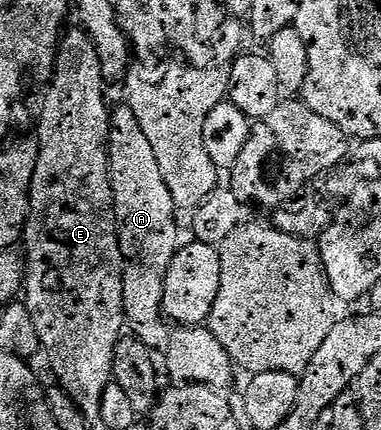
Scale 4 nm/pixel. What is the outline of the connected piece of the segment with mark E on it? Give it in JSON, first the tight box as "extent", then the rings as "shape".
{"extent":[23,29,127,414],"shape":[[[76,29],[71,31],[69,35],[66,33],[60,43],[59,55],[55,62],[55,73],[52,75],[52,77],[54,76],[53,87],[50,88],[49,95],[45,98],[45,107],[41,110],[41,123],[38,124],[37,131],[35,131],[35,137],[38,144],[41,145],[41,151],[35,168],[33,187],[29,190],[29,220],[25,224],[23,235],[23,247],[25,246],[25,254],[23,253],[25,261],[23,266],[23,301],[30,312],[31,320],[35,324],[35,329],[41,341],[41,350],[45,354],[46,352],[49,353],[49,362],[53,365],[53,374],[61,381],[58,382],[60,389],[64,390],[65,395],[77,405],[79,412],[82,414],[85,406],[103,404],[103,391],[107,388],[107,384],[113,381],[115,348],[126,329],[127,319],[125,305],[123,304],[125,261],[121,258],[121,249],[117,239],[117,219],[113,216],[113,193],[109,183],[109,116],[111,110],[108,105],[105,107],[106,87],[101,81],[99,56],[84,29]]]}

